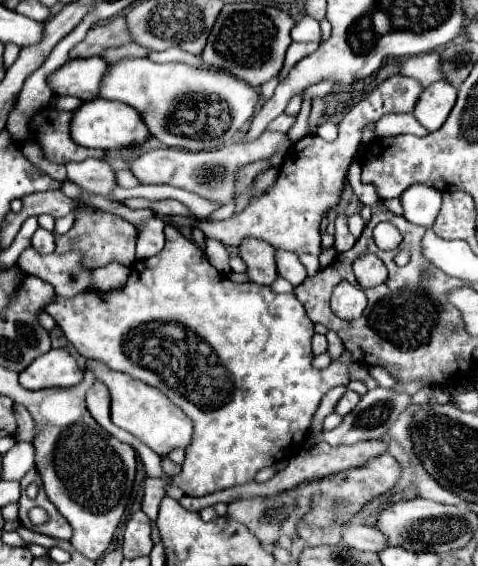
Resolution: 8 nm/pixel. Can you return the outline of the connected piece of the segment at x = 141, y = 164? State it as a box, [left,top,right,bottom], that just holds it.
[130,130,286,206]

